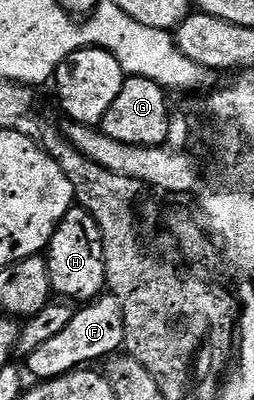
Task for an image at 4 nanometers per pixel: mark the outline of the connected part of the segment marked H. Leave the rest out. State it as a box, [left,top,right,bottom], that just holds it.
[45,204,107,304]

